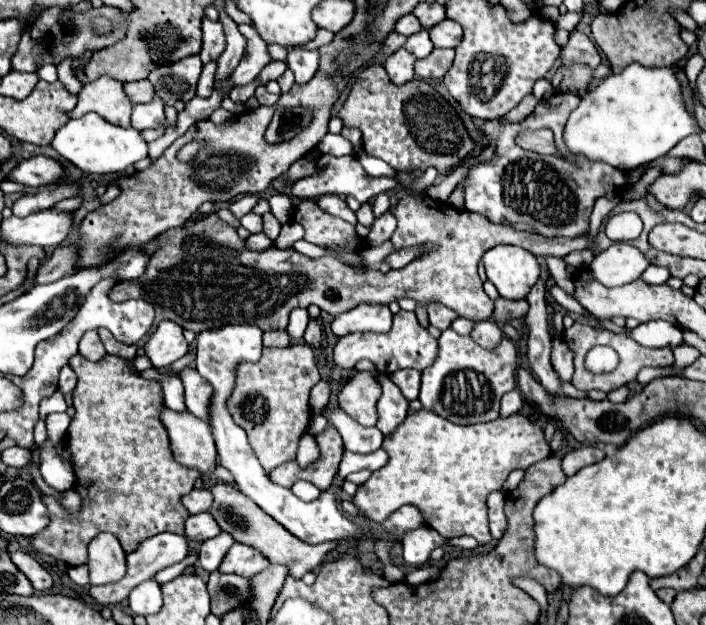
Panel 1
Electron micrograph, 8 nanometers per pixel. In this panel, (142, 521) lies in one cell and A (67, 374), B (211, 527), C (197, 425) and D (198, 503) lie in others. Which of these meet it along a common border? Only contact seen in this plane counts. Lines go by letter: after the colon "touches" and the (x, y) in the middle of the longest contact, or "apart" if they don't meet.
A: touches (75, 375)
B: touches (185, 523)
C: touches (171, 448)
D: touches (183, 504)

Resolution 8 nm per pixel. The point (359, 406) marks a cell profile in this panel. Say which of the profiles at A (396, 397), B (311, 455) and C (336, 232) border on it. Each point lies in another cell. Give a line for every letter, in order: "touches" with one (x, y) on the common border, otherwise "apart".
A: touches (377, 400)
B: apart
C: apart

